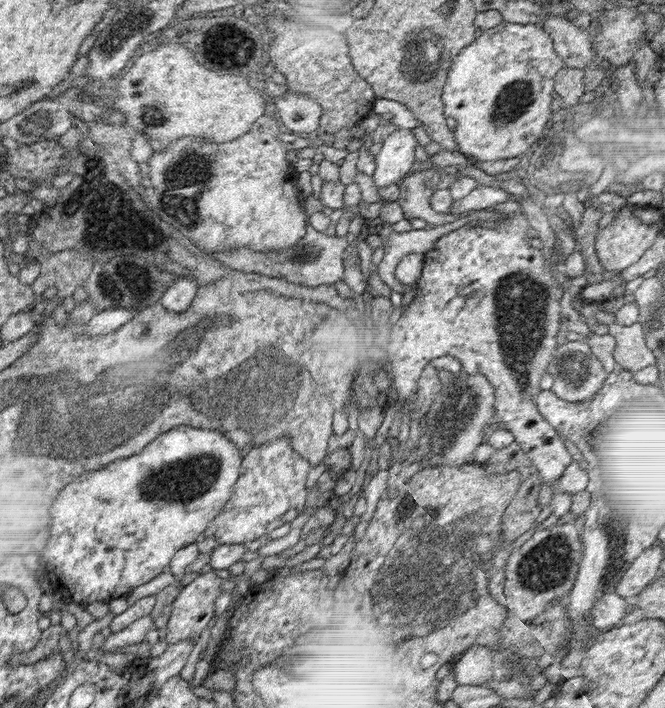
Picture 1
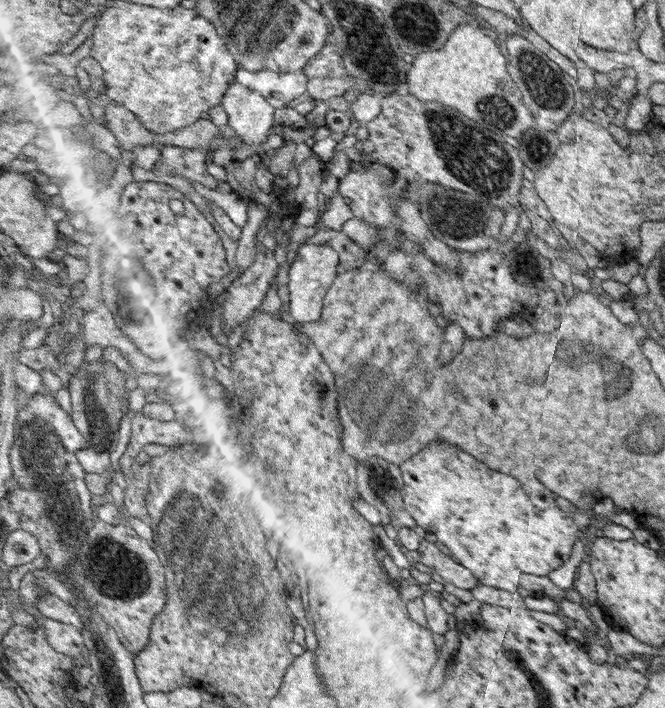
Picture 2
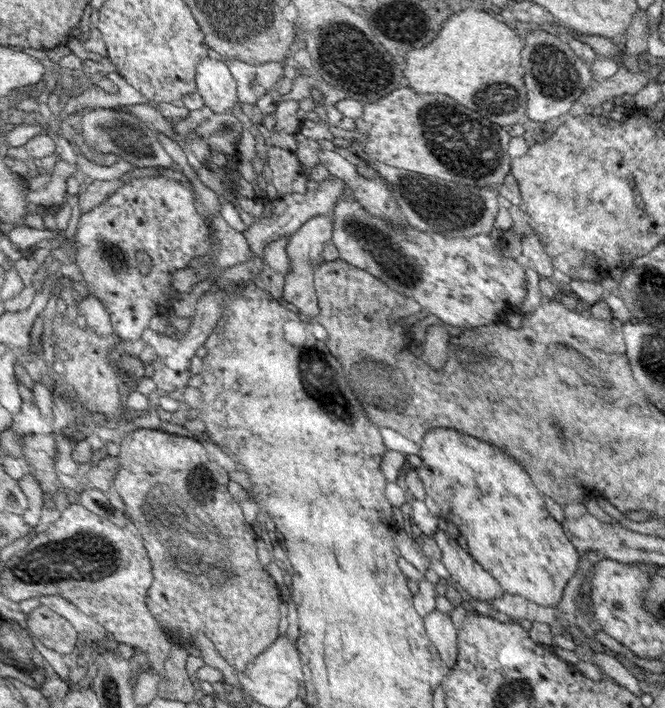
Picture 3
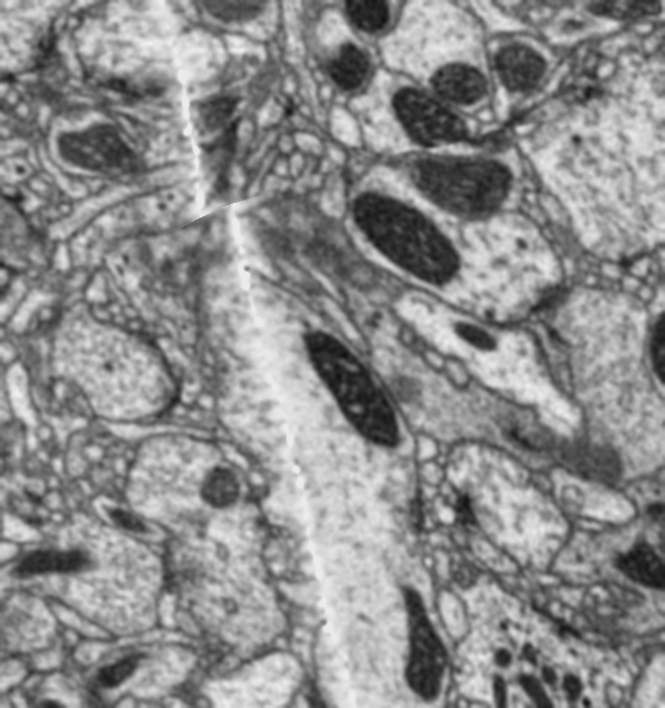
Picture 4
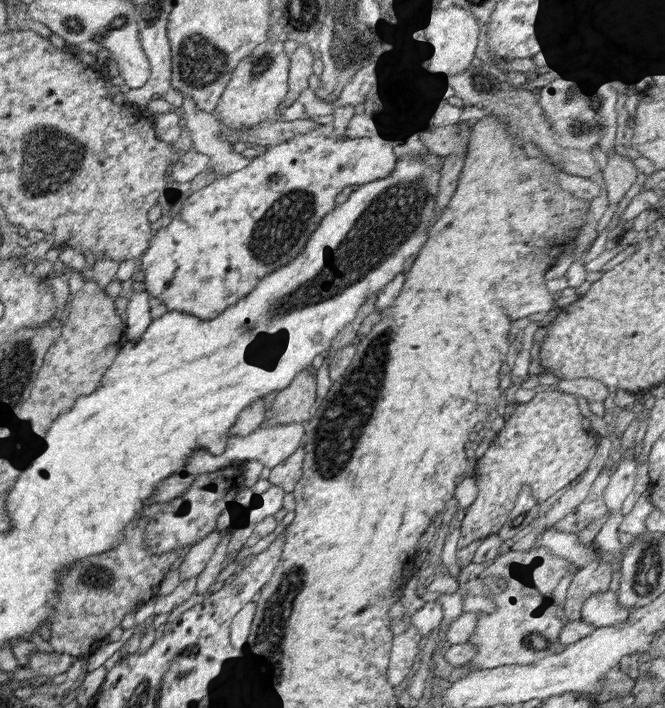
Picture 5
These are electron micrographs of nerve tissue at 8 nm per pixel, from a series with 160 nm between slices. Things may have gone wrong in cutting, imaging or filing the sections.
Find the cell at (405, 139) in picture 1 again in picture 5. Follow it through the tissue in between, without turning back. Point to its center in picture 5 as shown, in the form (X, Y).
(452, 35)

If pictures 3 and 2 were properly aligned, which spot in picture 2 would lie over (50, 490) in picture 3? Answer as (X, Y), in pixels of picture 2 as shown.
(62, 501)

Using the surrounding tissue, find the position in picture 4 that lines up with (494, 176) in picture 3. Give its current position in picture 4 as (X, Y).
(518, 161)

